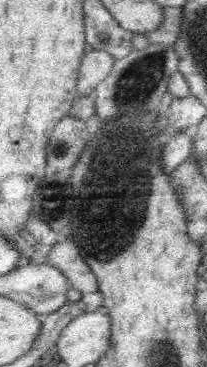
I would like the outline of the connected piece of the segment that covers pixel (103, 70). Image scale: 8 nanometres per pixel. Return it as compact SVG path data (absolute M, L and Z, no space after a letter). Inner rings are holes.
M91 51L87 53L81 62L78 71L77 91L78 95L91 95L112 70L113 56L103 51Z

